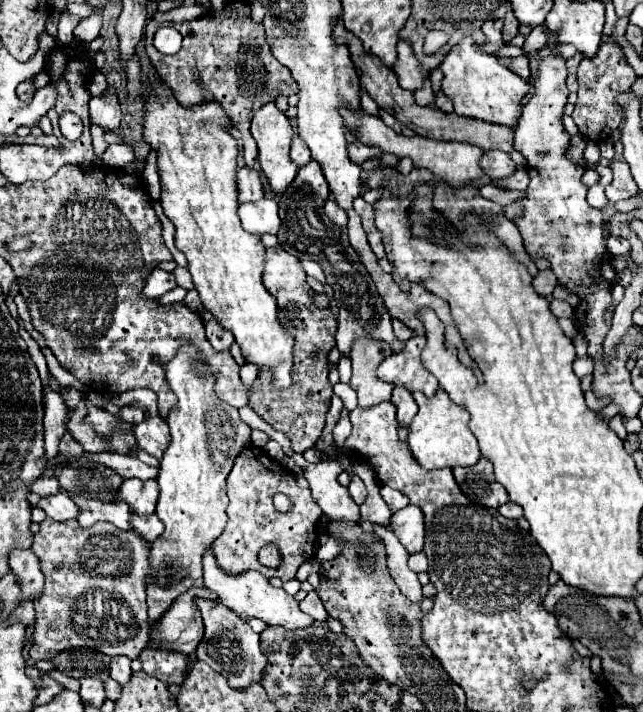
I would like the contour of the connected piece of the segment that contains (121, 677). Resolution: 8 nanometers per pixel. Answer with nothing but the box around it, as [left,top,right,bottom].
[109,656,131,686]

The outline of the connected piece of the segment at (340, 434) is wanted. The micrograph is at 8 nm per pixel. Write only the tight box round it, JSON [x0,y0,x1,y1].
[333,418,351,454]

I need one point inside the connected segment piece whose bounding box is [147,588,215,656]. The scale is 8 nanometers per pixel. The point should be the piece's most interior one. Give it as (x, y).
(180, 629)

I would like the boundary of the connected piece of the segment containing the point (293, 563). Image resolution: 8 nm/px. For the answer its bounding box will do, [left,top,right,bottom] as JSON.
[213,446,323,578]

